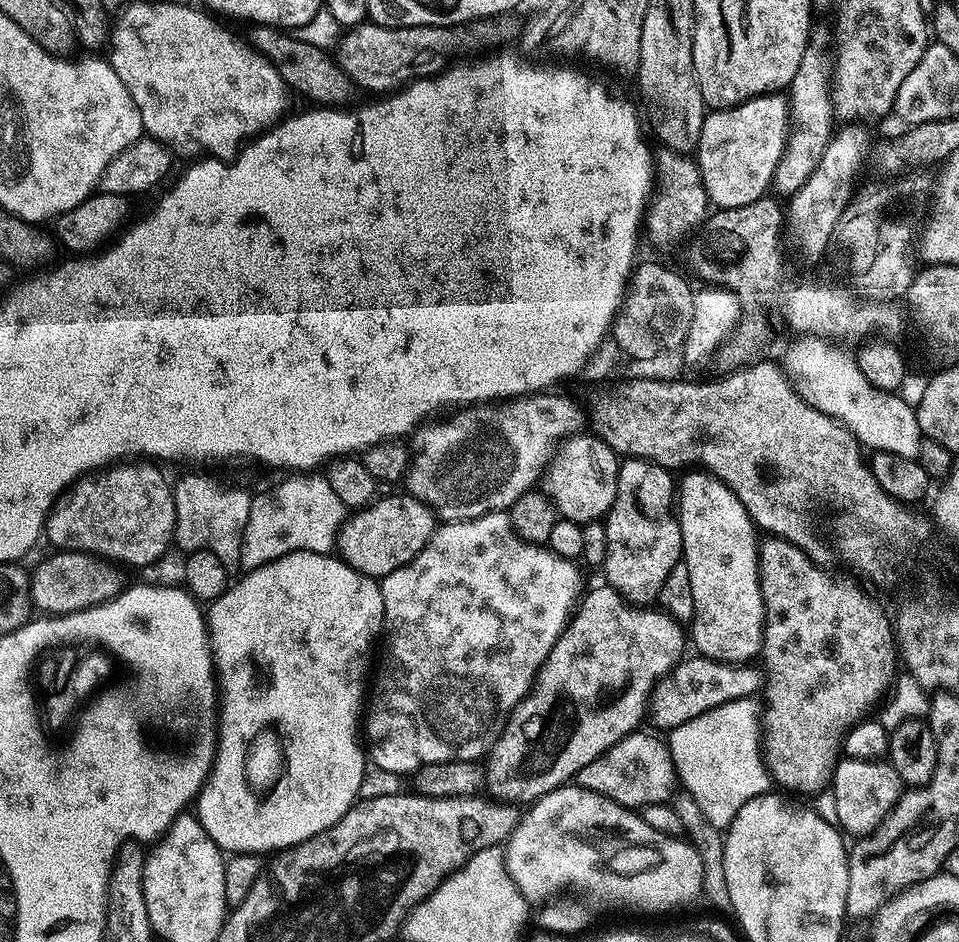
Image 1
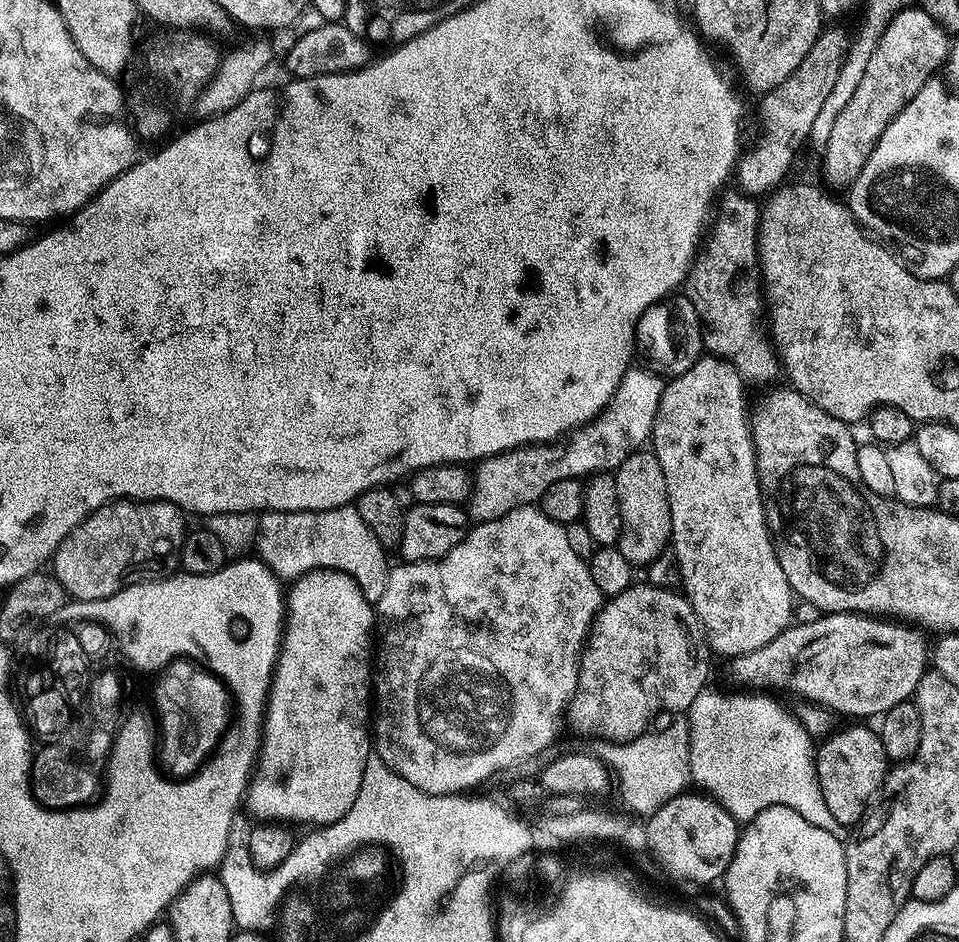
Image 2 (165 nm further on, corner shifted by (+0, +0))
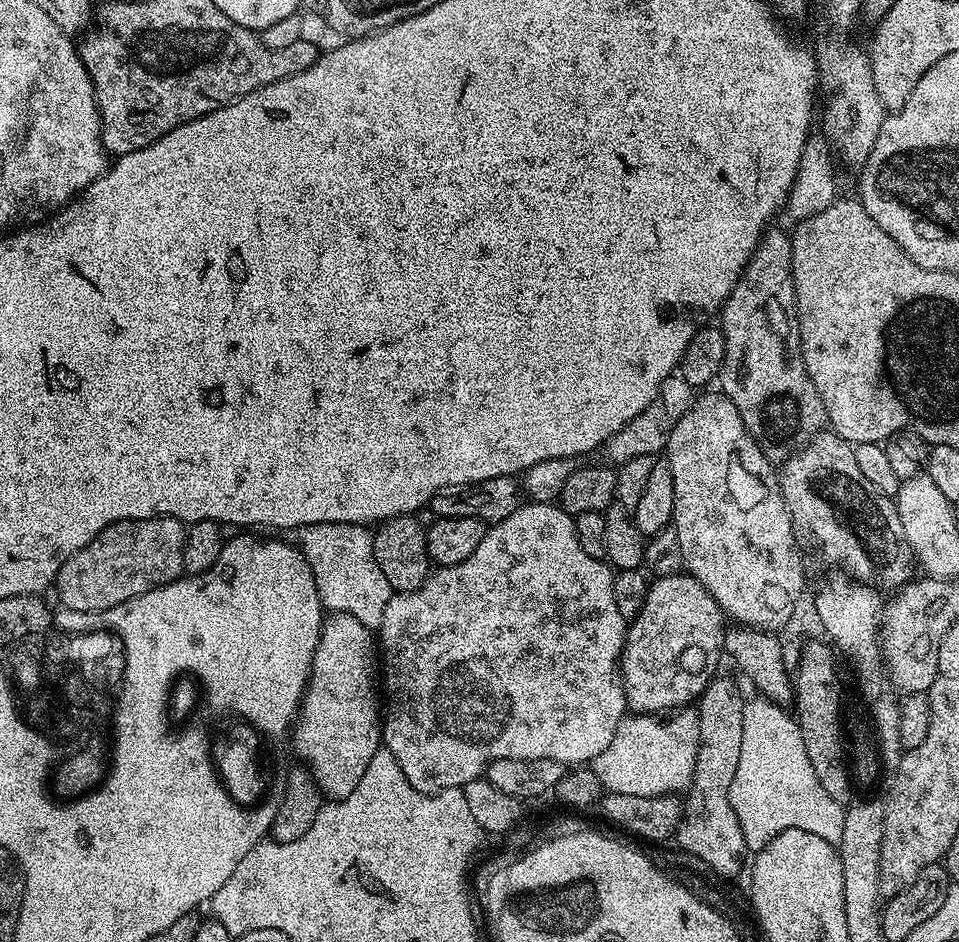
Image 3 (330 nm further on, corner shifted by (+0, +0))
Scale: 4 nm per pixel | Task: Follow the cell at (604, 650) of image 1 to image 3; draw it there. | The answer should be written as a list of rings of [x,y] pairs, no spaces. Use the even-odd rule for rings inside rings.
[[[687,574],[655,577],[649,583],[642,610],[627,625],[624,633],[620,678],[624,681],[625,705],[636,714],[664,714],[699,701],[708,683],[717,675],[716,667],[724,652],[725,629],[724,611],[720,609],[718,602],[714,602],[702,582]]]

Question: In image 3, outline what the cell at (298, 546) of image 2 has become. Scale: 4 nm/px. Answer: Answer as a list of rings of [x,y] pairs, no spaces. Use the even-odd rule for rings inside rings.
[[[326,522],[295,529],[294,543],[314,574],[320,601],[329,613],[345,612],[362,622],[362,626],[376,630],[386,614],[386,602],[394,595],[386,574],[378,570],[374,558],[372,532],[362,524]]]

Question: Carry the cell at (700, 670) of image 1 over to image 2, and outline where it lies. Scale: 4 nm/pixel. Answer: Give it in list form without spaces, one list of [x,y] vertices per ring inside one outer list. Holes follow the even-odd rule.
[[[825,613],[816,620],[793,623],[786,631],[750,654],[731,657],[732,680],[744,690],[789,690],[823,709],[830,708],[846,716],[864,718],[882,716],[894,706],[909,701],[916,692],[922,674],[928,670],[930,652],[917,629],[906,624],[871,617],[865,613]]]

